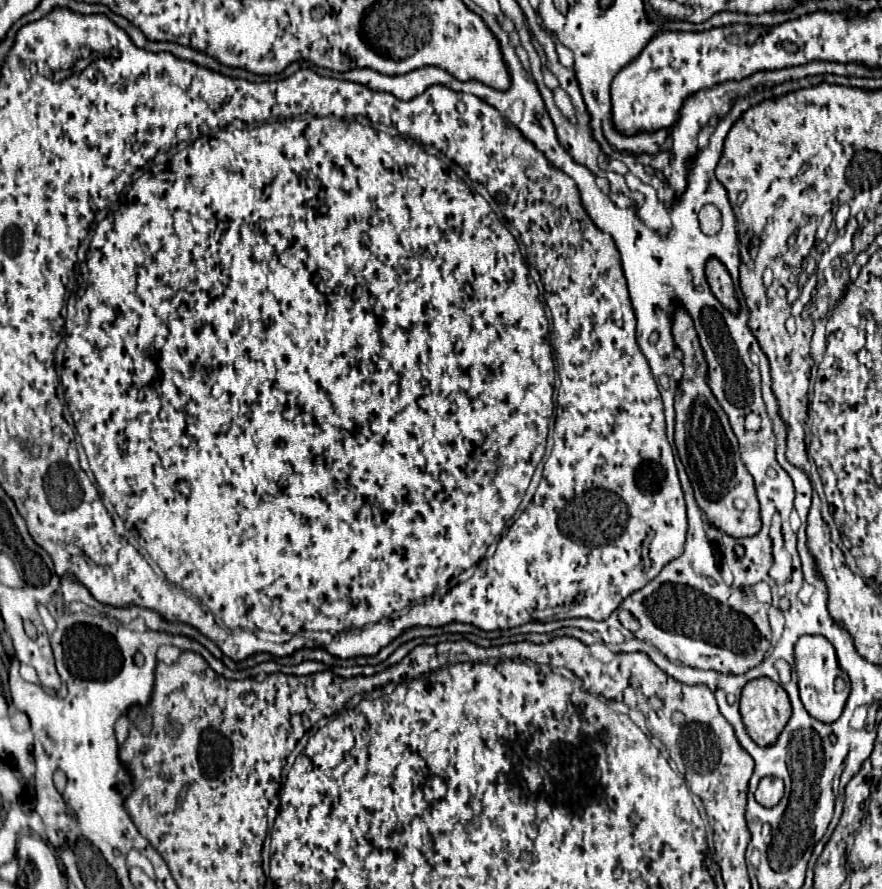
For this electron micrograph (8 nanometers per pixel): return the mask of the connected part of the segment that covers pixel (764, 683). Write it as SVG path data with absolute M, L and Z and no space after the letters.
M763 676L763 678L749 680L745 684L745 688L743 688L743 694L741 694L741 716L743 716L745 728L747 728L749 736L753 738L753 742L757 746L771 746L771 744L777 742L779 734L783 732L785 724L791 718L789 696L783 690L783 686L777 684L777 682L773 682L771 678Z

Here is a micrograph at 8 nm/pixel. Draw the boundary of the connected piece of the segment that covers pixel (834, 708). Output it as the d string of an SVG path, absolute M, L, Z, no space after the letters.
M801 636L795 644L795 672L799 676L801 702L807 712L821 722L835 722L845 706L851 690L849 676L841 670L833 644L825 636Z

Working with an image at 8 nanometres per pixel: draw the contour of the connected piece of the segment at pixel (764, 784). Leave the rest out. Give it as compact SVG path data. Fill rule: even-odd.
M767 776L759 782L759 788L755 790L755 800L761 806L773 808L781 798L783 798L783 780Z

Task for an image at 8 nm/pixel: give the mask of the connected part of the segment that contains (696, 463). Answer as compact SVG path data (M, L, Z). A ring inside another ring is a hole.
M681 308L673 316L673 338L677 348L683 352L685 366L685 374L675 394L675 446L689 476L689 482L695 490L697 506L705 514L707 522L717 530L733 538L755 536L761 530L761 524L753 478L741 462L739 444L729 426L727 414L723 412L707 384L707 360L703 356L697 332L693 328L693 320ZM737 498L745 500L745 510L735 508L733 502Z

